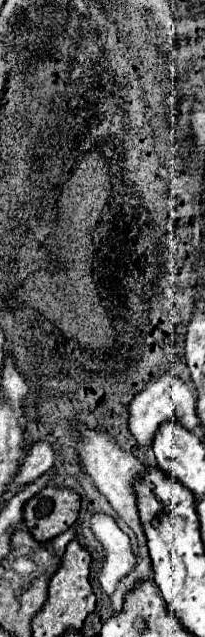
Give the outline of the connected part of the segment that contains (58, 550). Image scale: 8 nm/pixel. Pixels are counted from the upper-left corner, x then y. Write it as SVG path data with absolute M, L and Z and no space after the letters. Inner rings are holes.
M71 527L69 531L65 531L65 533L61 533L59 537L55 537L53 541L51 541L51 545L53 545L53 551L55 551L55 555L63 555L65 553L65 545L71 541L75 537L75 529Z

